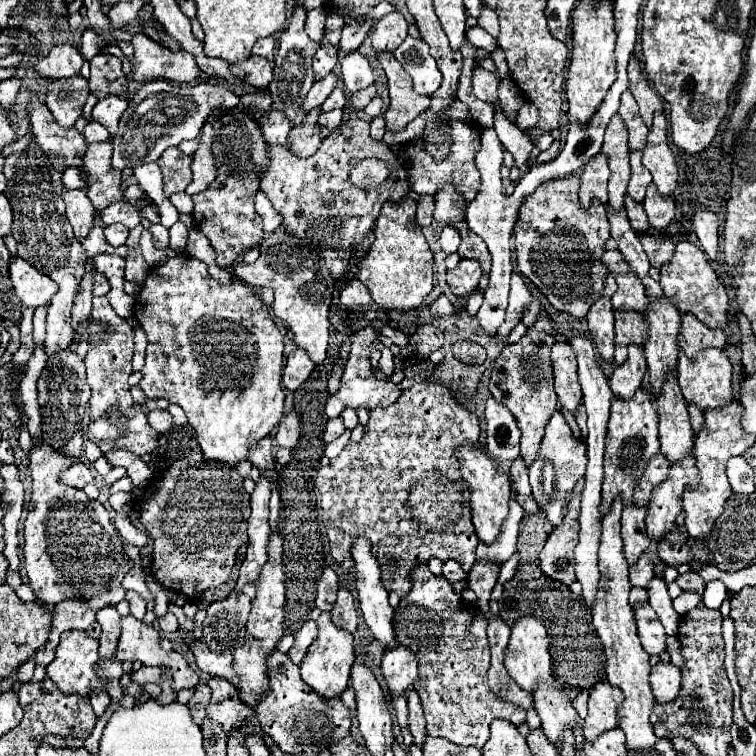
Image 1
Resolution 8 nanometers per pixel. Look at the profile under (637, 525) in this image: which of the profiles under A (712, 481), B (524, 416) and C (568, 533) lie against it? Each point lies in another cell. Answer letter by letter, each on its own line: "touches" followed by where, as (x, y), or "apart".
A: apart
B: apart
C: apart

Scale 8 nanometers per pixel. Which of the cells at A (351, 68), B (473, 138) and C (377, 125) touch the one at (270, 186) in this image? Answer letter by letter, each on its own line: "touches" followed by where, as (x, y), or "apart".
A: apart
B: touches (403, 167)
C: touches (371, 136)

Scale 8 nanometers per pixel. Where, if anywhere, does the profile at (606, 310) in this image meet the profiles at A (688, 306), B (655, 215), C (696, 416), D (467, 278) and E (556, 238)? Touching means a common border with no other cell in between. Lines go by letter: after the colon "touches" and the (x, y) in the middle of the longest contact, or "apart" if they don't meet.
A: apart
B: apart
C: apart
D: apart
E: touches (599, 297)

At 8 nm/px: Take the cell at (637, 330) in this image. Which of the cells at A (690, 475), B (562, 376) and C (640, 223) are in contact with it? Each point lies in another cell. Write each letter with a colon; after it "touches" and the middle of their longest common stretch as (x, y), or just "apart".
A: apart
B: apart
C: apart

